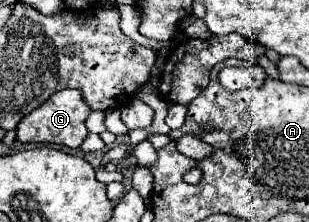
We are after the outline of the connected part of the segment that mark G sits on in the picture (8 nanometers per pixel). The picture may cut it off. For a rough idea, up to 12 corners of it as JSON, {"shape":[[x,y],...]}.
{"shape":[[60,90],[20,124],[16,140],[80,148],[92,108]]}

